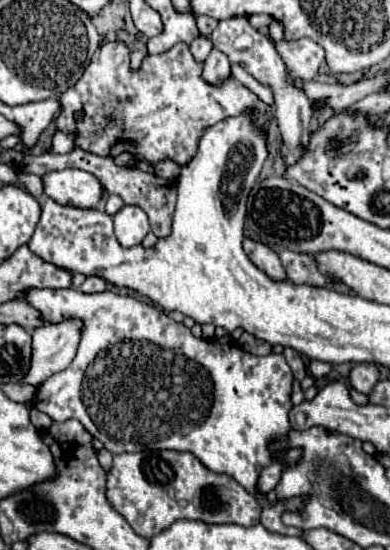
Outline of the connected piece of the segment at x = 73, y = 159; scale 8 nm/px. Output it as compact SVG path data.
M74 148L70 154L46 152L46 154L40 154L40 156L24 156L20 168L24 172L38 174L38 176L42 176L46 172L52 172L52 170L64 170L64 168L86 170L102 182L102 186L104 186L104 190L108 190L108 194L118 194L126 204L140 206L148 214L152 232L158 238L170 234L170 224L172 224L172 216L174 216L174 206L176 206L176 184L174 184L174 180L164 180L160 176L142 172L138 168L128 168L128 166L120 168L120 166L114 164L112 158L102 158L102 156L96 156L96 154L88 154L80 148Z

